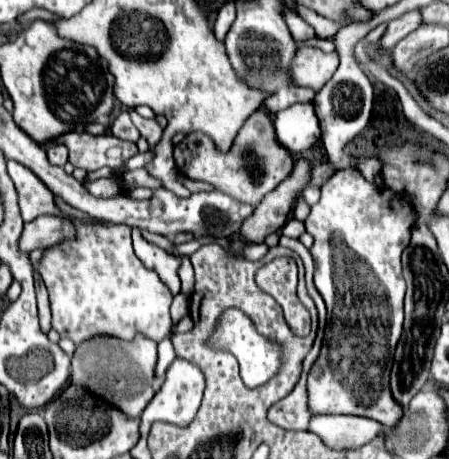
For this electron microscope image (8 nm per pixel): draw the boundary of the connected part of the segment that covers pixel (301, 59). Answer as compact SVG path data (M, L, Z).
M299 47L289 65L289 75L295 85L319 91L333 77L337 67L339 57L335 51L323 53L317 47Z

